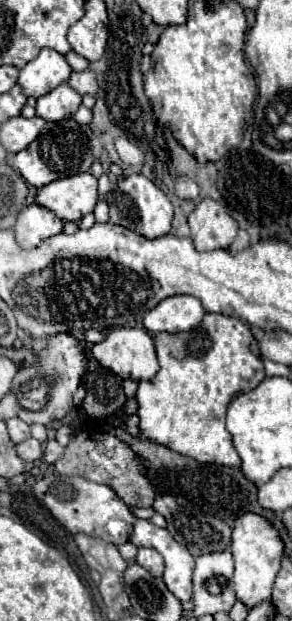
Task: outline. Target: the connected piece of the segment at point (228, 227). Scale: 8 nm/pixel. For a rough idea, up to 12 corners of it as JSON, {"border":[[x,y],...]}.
{"border":[[210,198],[188,224],[196,250],[228,248],[236,220]]}

